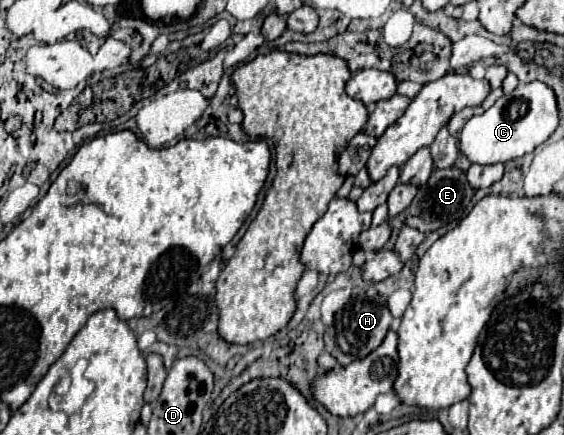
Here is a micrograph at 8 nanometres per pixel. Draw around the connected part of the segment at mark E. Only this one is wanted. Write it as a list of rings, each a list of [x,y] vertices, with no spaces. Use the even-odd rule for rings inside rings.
[[[455,166],[443,168],[443,170],[437,168],[437,170],[433,170],[431,178],[423,186],[419,186],[417,196],[413,198],[413,202],[405,210],[405,214],[407,214],[405,224],[409,224],[425,234],[439,230],[439,228],[445,228],[445,226],[455,226],[467,214],[467,208],[469,208],[473,194],[475,194],[475,190],[467,182],[467,176],[463,170],[459,170]]]

